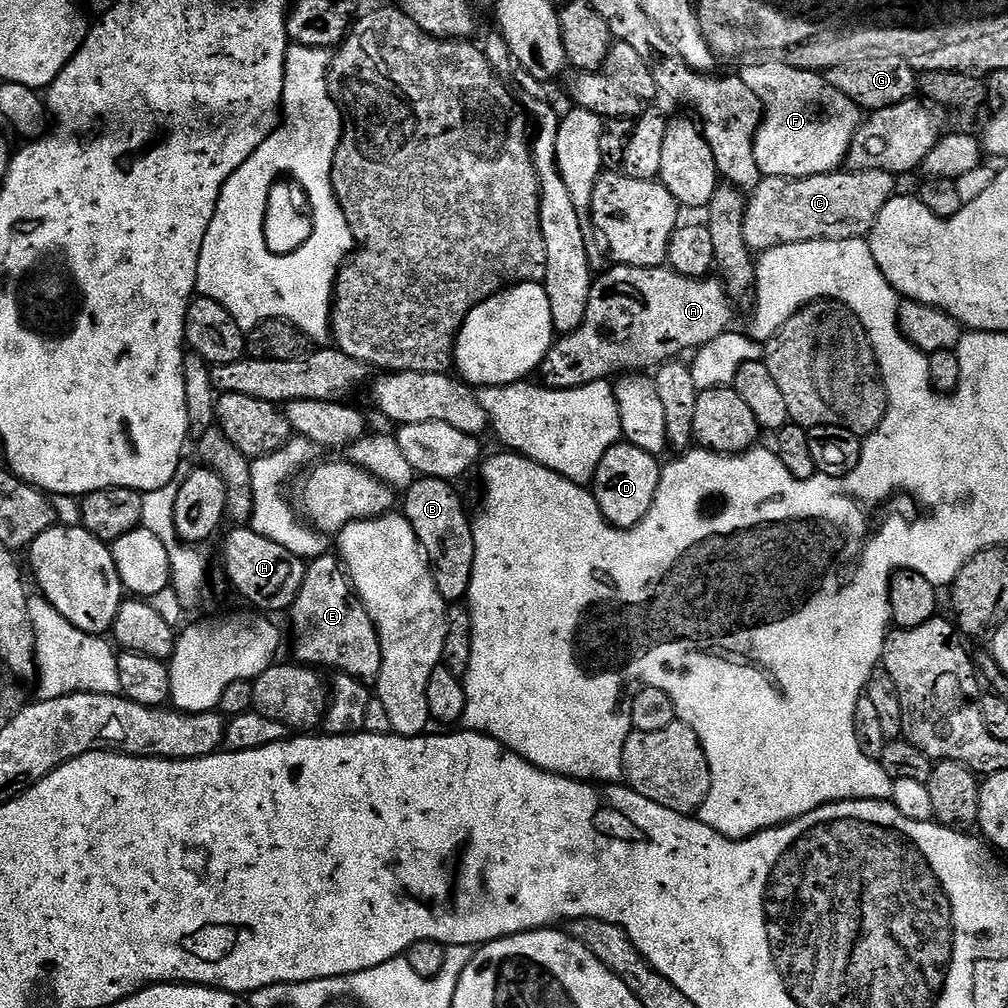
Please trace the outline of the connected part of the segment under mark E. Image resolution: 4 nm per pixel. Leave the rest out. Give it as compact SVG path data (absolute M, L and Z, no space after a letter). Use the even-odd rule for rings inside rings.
M325 554L316 557L308 564L306 578L302 582L302 590L298 590L298 598L292 604L292 632L296 635L295 659L305 666L321 666L340 668L345 676L355 676L357 680L375 682L382 670L382 646L380 635L376 633L376 624L370 618L364 604L356 595L351 579L335 555Z

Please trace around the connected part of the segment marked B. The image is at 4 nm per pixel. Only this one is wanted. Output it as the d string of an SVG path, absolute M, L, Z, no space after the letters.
M421 475L413 479L412 485L402 496L402 514L410 522L410 526L414 526L414 534L418 534L418 542L428 556L438 594L442 594L445 602L460 602L470 590L476 551L470 512L468 516L459 494L452 488L455 487L449 481L433 476Z

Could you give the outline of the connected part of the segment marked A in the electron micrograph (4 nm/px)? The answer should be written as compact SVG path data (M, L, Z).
M616 264L601 271L593 279L590 302L586 306L586 318L582 326L578 326L578 330L573 332L563 333L553 343L552 349L540 363L539 379L546 388L577 388L590 382L608 380L617 374L655 370L661 364L667 364L684 354L680 352L691 353L729 331L733 327L732 312L734 313L734 305L727 288L719 279L683 276L673 272L668 266L643 268Z

